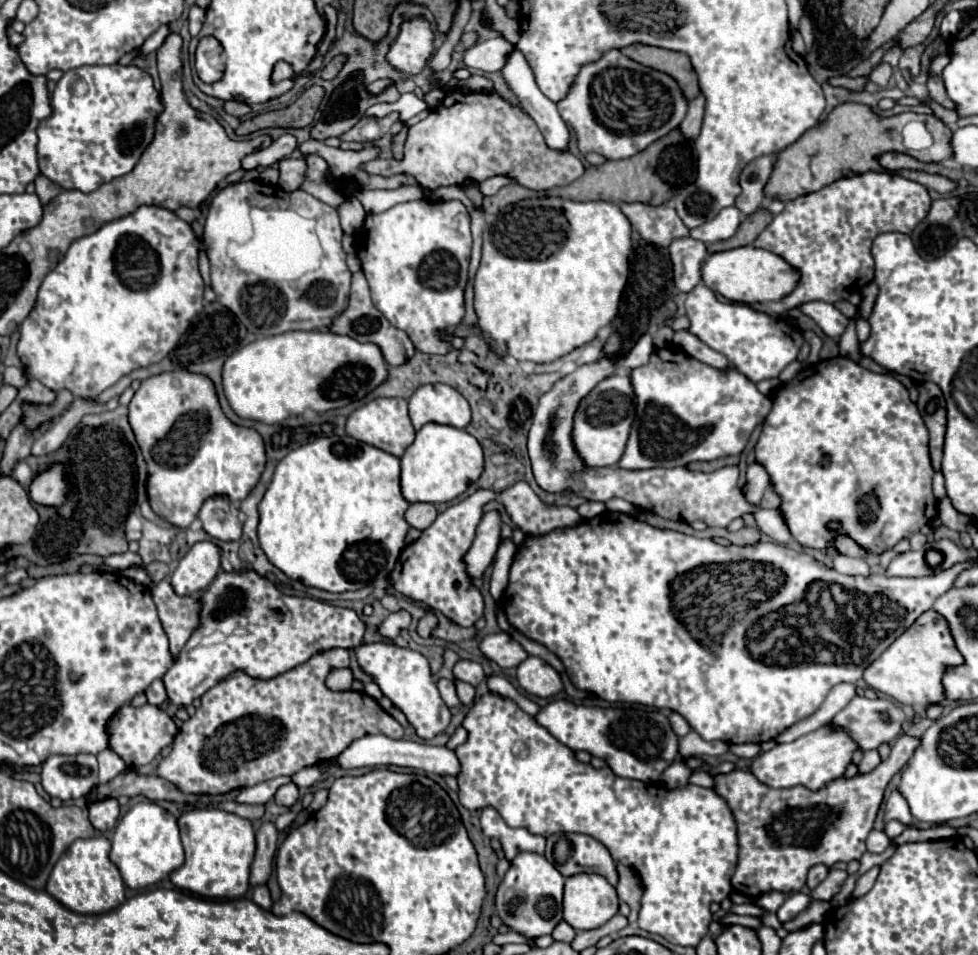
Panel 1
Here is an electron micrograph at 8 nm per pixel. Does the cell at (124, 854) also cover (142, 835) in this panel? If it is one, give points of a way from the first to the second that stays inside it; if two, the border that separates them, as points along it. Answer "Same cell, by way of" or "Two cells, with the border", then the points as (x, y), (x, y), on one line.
Same cell, by way of (135, 839)

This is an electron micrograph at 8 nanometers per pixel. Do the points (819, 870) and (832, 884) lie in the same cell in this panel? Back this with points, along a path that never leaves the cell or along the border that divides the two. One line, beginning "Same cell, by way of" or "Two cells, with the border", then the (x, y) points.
Two cells, with the border (809, 892), (811, 890), (814, 890), (828, 876), (829, 868)

